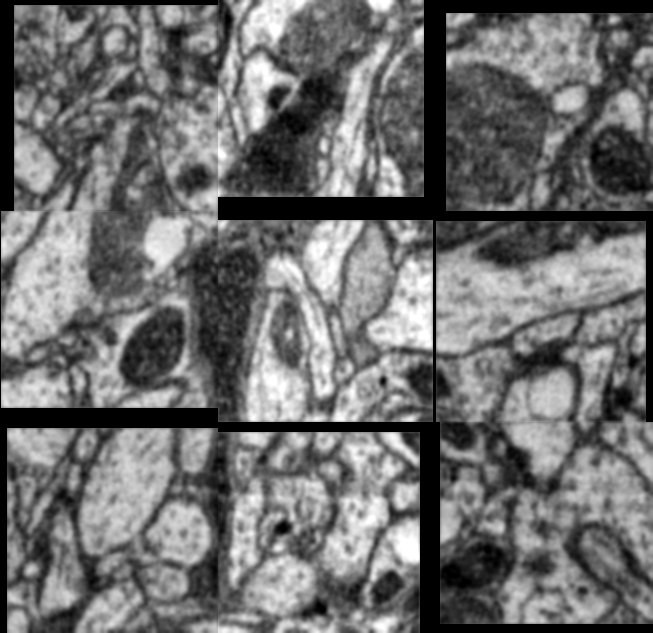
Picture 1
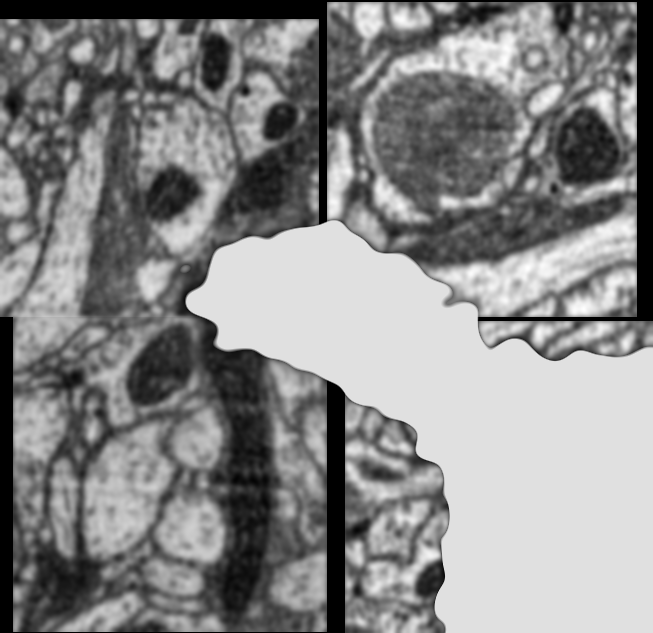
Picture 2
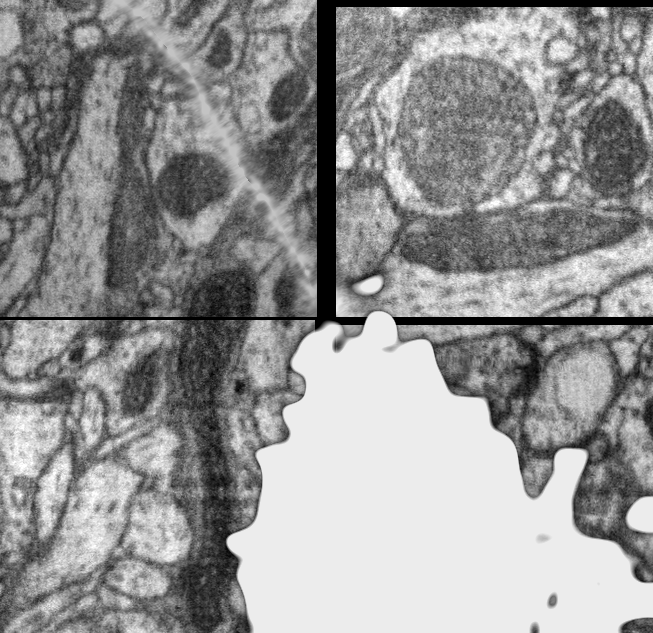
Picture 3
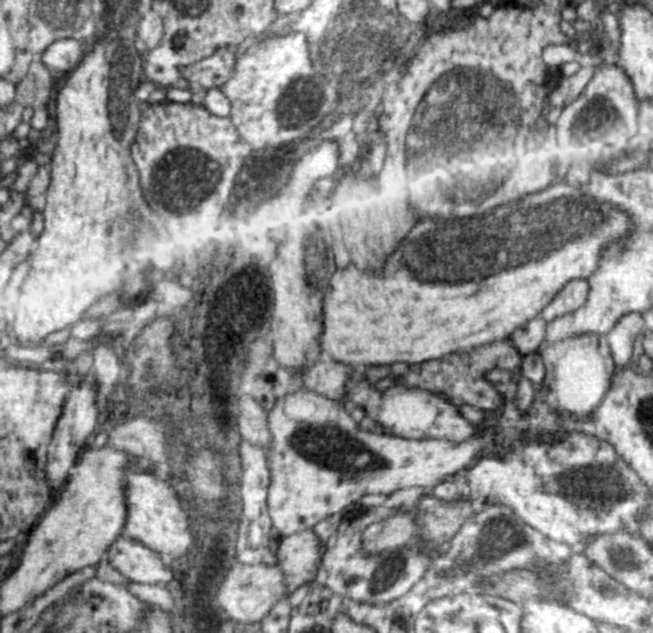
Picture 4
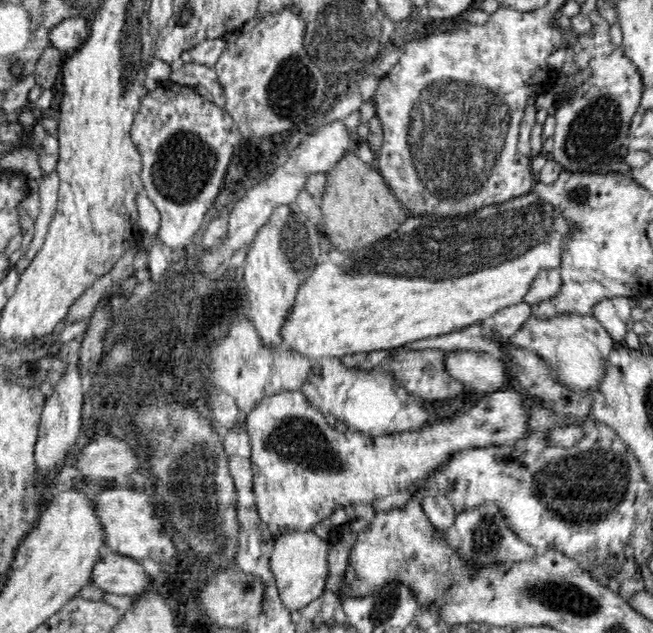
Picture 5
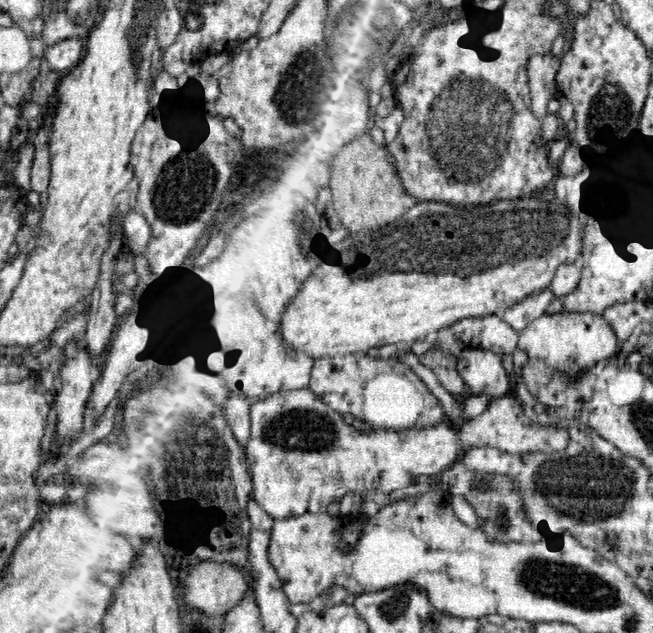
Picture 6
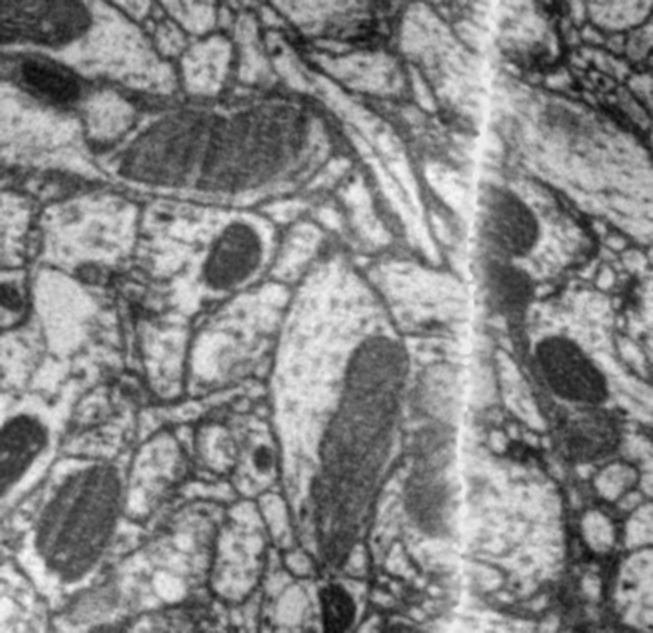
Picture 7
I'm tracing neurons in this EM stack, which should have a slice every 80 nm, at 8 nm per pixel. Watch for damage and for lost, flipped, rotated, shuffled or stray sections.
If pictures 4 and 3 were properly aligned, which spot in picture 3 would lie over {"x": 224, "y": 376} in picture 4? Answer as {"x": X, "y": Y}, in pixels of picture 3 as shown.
{"x": 201, "y": 386}

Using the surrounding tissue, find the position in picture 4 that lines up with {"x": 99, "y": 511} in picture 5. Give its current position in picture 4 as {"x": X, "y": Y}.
{"x": 111, "y": 491}

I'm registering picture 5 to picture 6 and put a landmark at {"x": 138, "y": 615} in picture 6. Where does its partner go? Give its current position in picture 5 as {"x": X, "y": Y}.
{"x": 132, "y": 632}

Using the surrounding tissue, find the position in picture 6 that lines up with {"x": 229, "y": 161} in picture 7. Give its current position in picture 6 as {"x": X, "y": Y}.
{"x": 200, "y": 457}

